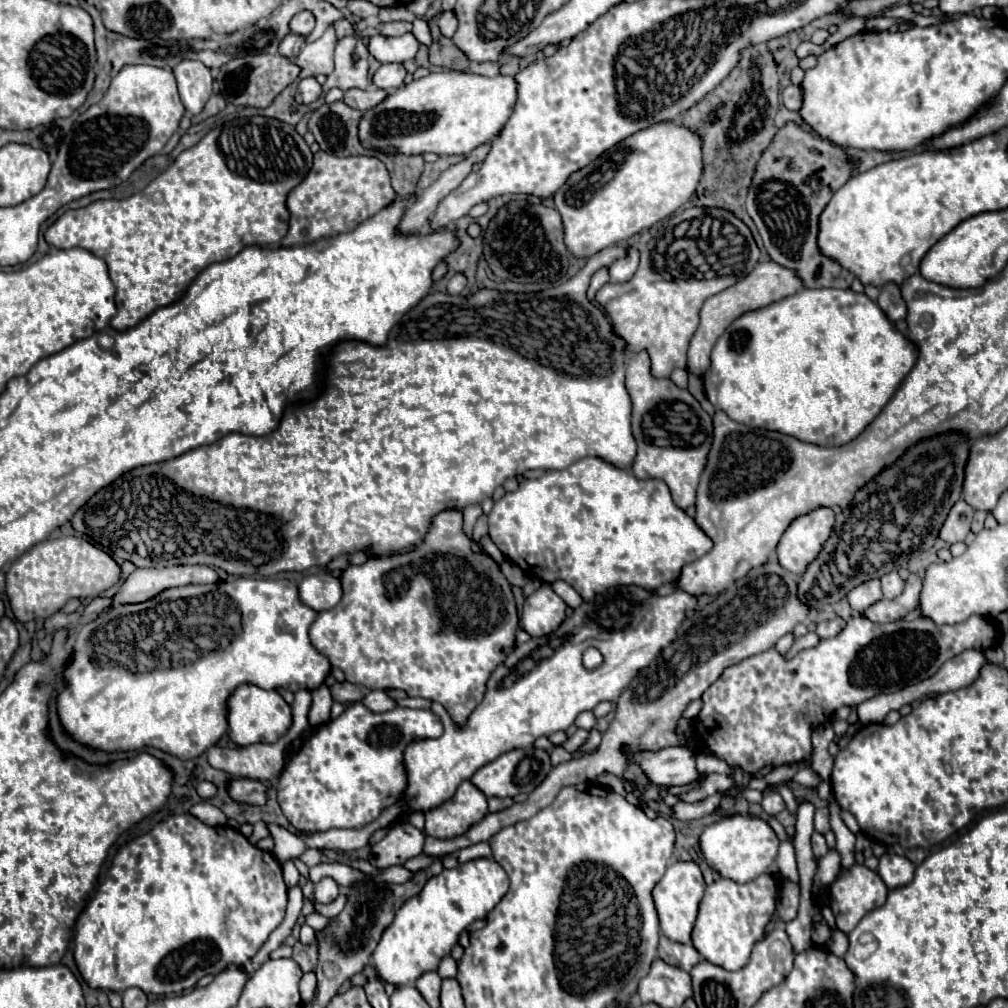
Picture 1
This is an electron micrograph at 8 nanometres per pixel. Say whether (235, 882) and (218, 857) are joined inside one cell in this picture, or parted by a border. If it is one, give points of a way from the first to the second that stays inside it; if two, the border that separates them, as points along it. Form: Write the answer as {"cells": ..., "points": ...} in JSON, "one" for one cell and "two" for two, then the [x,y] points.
{"cells":"one","points":[[229,869]]}

